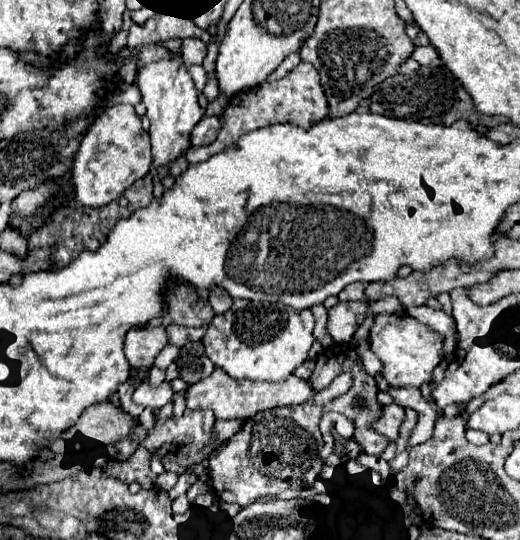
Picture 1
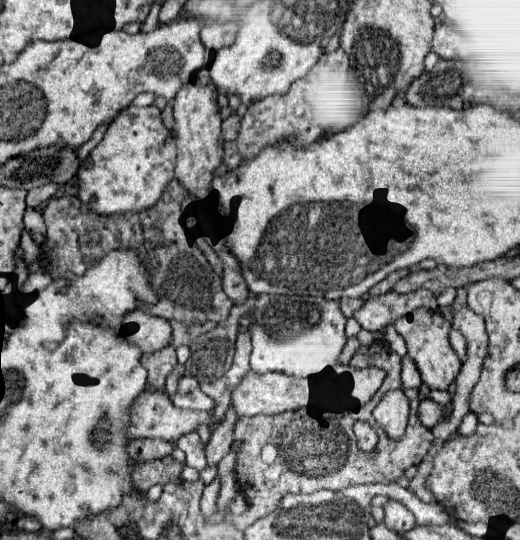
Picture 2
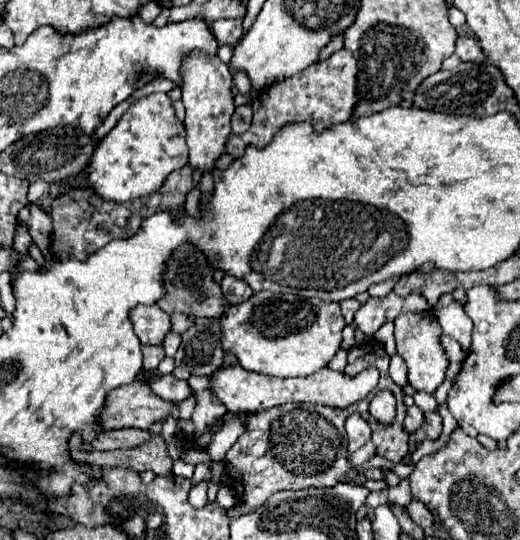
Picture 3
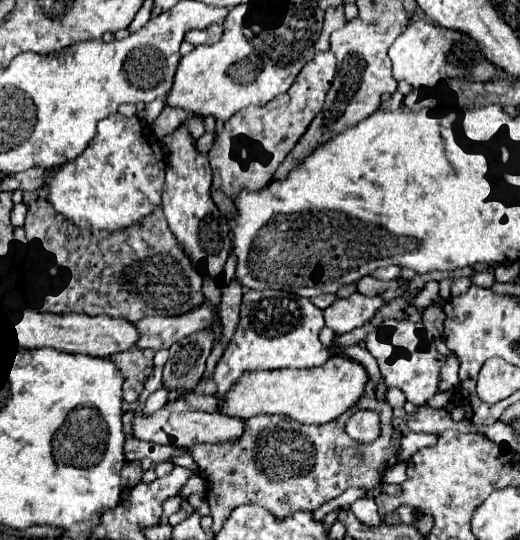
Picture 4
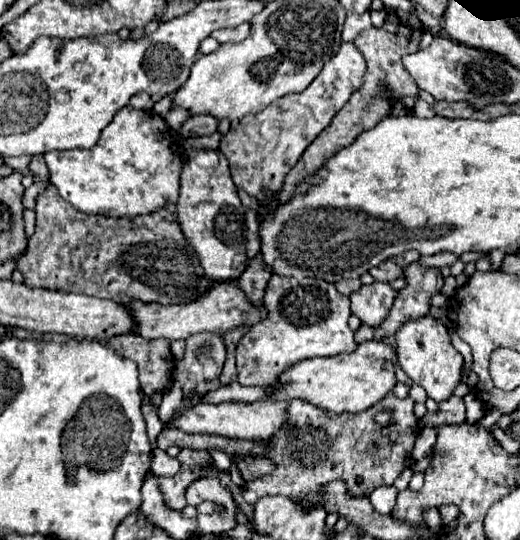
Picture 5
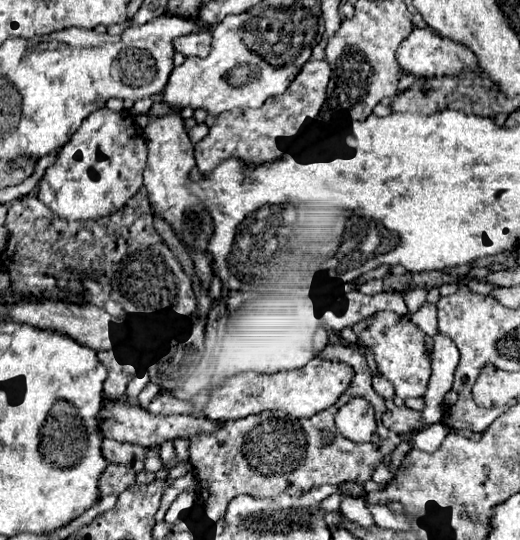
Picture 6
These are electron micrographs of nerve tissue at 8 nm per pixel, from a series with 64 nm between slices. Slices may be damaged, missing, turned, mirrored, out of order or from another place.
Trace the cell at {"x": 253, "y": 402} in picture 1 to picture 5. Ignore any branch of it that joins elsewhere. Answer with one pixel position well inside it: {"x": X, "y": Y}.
{"x": 357, "y": 382}

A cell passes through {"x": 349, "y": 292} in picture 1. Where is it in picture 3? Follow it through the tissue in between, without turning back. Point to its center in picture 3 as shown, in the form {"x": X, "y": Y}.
{"x": 379, "y": 290}

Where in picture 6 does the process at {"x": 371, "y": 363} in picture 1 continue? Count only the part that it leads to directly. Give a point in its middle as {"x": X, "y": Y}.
{"x": 383, "y": 387}

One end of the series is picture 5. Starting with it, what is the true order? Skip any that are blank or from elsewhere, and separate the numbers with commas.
5, 4, 6, 2, 3, 1

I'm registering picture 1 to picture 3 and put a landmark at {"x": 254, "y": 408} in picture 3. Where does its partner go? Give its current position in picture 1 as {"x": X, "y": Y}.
{"x": 237, "y": 414}

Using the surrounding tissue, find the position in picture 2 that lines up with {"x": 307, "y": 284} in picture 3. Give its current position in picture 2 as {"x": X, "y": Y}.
{"x": 306, "y": 287}

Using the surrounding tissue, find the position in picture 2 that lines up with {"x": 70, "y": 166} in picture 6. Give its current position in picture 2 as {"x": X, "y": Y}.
{"x": 100, "y": 164}

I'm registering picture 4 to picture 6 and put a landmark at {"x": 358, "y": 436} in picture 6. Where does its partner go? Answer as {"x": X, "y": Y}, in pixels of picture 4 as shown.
{"x": 365, "y": 442}

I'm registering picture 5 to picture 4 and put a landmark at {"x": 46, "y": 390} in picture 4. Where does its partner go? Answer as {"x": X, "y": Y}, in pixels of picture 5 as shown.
{"x": 57, "y": 378}

